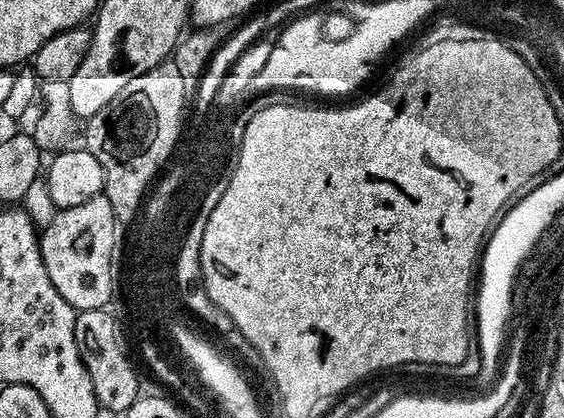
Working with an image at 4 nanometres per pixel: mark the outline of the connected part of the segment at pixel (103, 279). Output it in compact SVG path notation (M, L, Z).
M105 196L92 197L79 207L58 209L55 219L40 230L43 267L55 283L55 291L78 311L104 309L113 297L113 252L117 249L119 220Z

